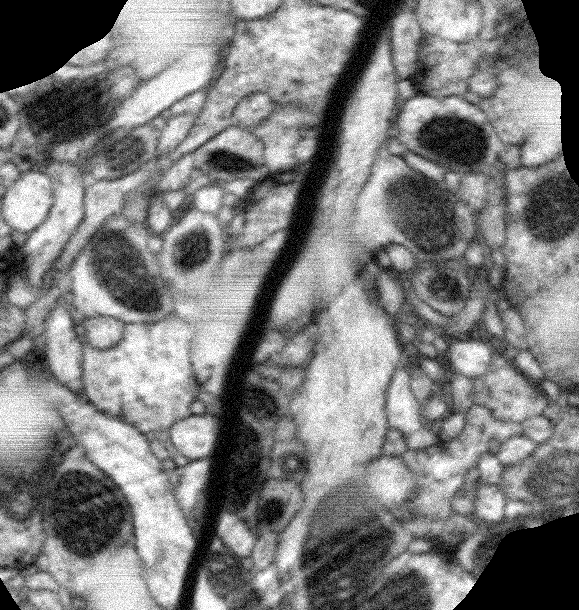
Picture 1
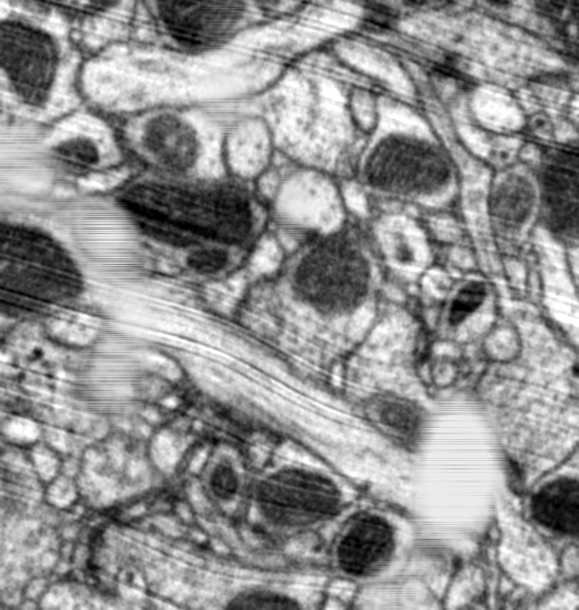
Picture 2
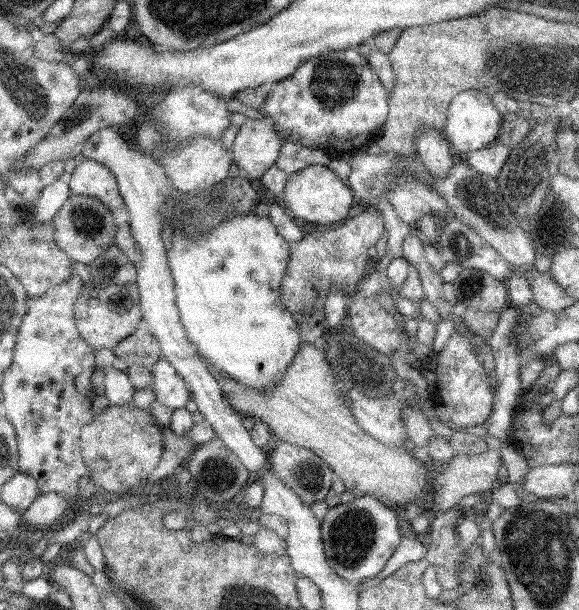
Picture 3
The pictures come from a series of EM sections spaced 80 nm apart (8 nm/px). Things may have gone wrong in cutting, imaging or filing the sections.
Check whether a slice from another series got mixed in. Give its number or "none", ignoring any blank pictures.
none

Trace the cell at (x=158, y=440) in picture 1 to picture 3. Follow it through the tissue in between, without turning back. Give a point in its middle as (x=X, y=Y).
(x=336, y=101)

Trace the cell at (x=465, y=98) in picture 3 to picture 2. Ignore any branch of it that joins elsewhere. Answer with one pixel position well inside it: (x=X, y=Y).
(x=495, y=108)

